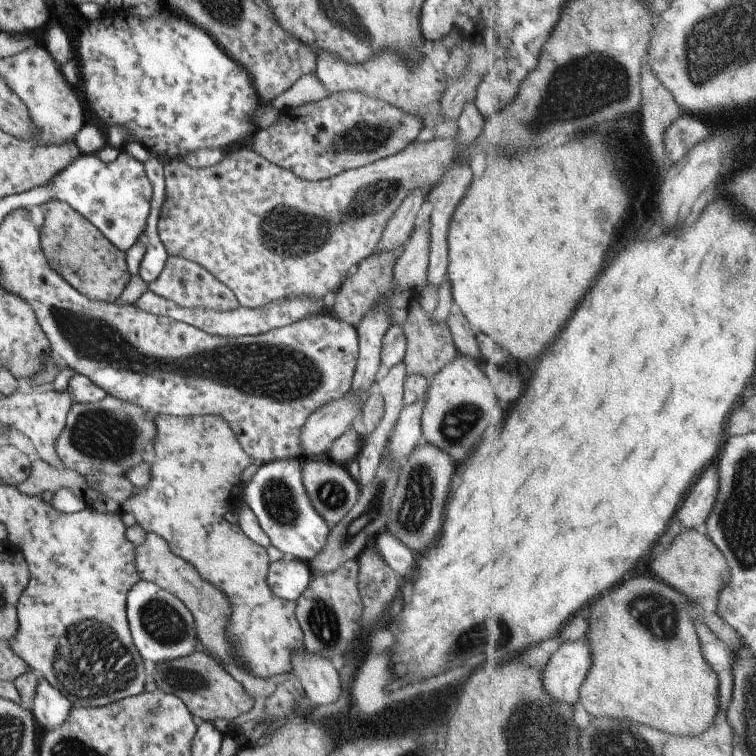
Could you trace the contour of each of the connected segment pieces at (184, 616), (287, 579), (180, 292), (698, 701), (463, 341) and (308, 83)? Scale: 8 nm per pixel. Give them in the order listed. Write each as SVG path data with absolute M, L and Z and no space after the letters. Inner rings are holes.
M139 579L127 594L129 629L134 646L138 648L143 660L158 664L162 660L174 660L188 656L196 650L196 628L192 613L173 594L166 592L156 583Z
M285 555L281 560L272 561L269 565L268 586L278 598L295 601L308 588L312 574L305 561Z
M167 256L160 276L154 282L148 283L147 290L156 292L158 296L162 296L166 300L176 302L182 308L208 308L226 311L238 308L239 304L234 292L224 282L220 282L212 272L208 272L203 266L180 256Z
M638 576L622 586L618 586L616 590L608 592L608 596L604 596L596 610L594 610L594 618L590 624L590 631L587 633L588 640L592 644L592 654L594 654L594 666L584 682L581 690L581 703L587 712L592 716L608 716L608 718L620 718L620 720L632 720L632 722L640 722L640 724L648 724L652 728L660 728L664 732L672 732L678 736L702 736L706 730L710 730L716 724L718 712L720 712L720 675L716 672L711 661L707 659L703 649L703 637L700 636L698 618L694 614L693 607L695 602L685 593L676 590L674 586L668 584L664 580L656 580L650 576Z
M454 304L445 321L448 324L448 330L452 334L452 340L454 340L458 352L466 354L466 356L470 356L474 360L478 359L480 363L483 363L482 354L480 354L480 348L478 348L478 343L474 336L474 328L466 320L466 316L462 314L458 306Z
M315 73L301 76L290 90L283 92L277 96L271 104L279 111L284 111L286 108L296 108L302 104L310 104L310 102L318 102L328 98L330 92L328 88L318 80Z

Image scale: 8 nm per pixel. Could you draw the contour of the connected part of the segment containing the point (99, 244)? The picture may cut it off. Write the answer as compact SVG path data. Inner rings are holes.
M51 200L44 204L38 216L44 220L40 227L40 250L48 264L68 284L90 300L115 302L130 282L126 254L112 246L112 242L87 218L74 210L67 202Z

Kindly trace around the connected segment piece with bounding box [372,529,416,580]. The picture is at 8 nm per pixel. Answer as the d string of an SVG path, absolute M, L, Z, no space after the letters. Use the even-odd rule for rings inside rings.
M386 529L376 535L372 540L373 547L380 552L384 562L388 562L399 576L408 580L416 568L416 558L410 548L402 544L402 540L394 538L390 532Z

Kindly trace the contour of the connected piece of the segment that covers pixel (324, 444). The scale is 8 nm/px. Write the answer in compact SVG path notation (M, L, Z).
M348 390L338 400L312 412L300 432L303 459L328 453L330 446L350 430L353 420L362 413L365 399L369 395L369 390L362 396L350 394Z

